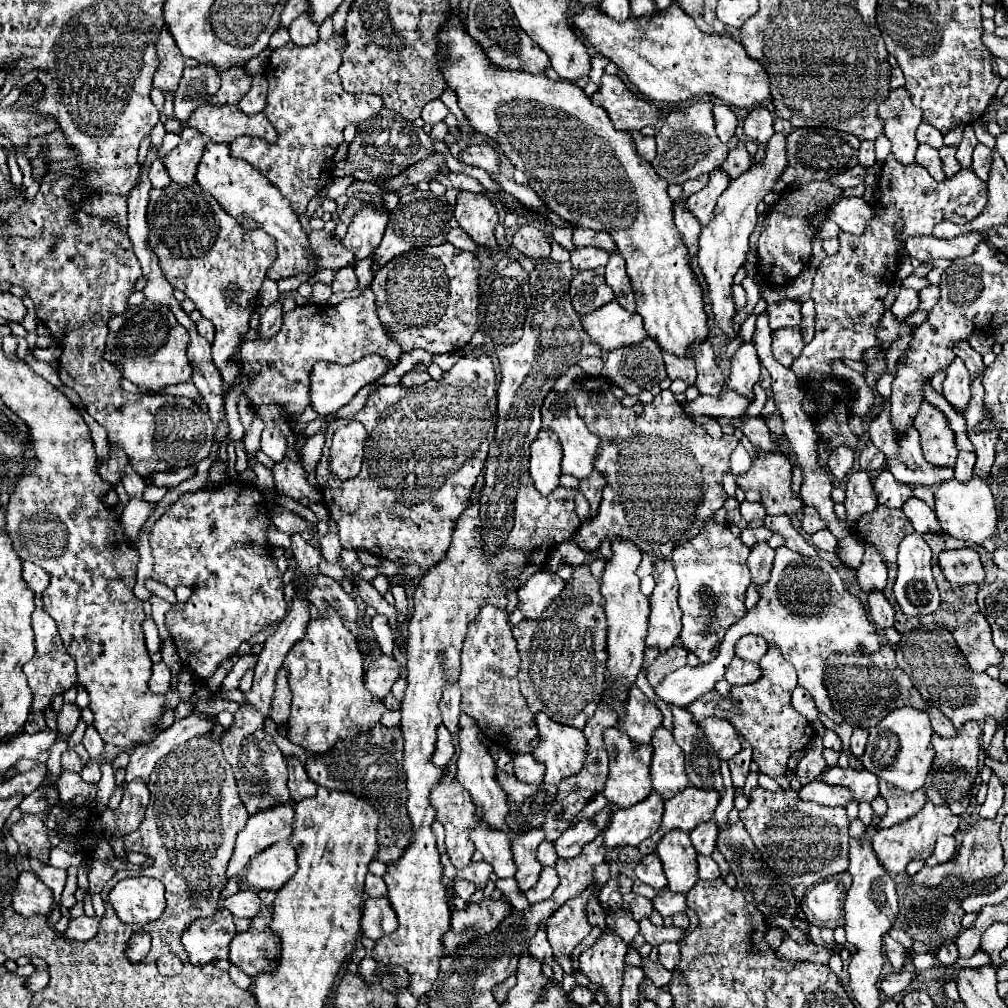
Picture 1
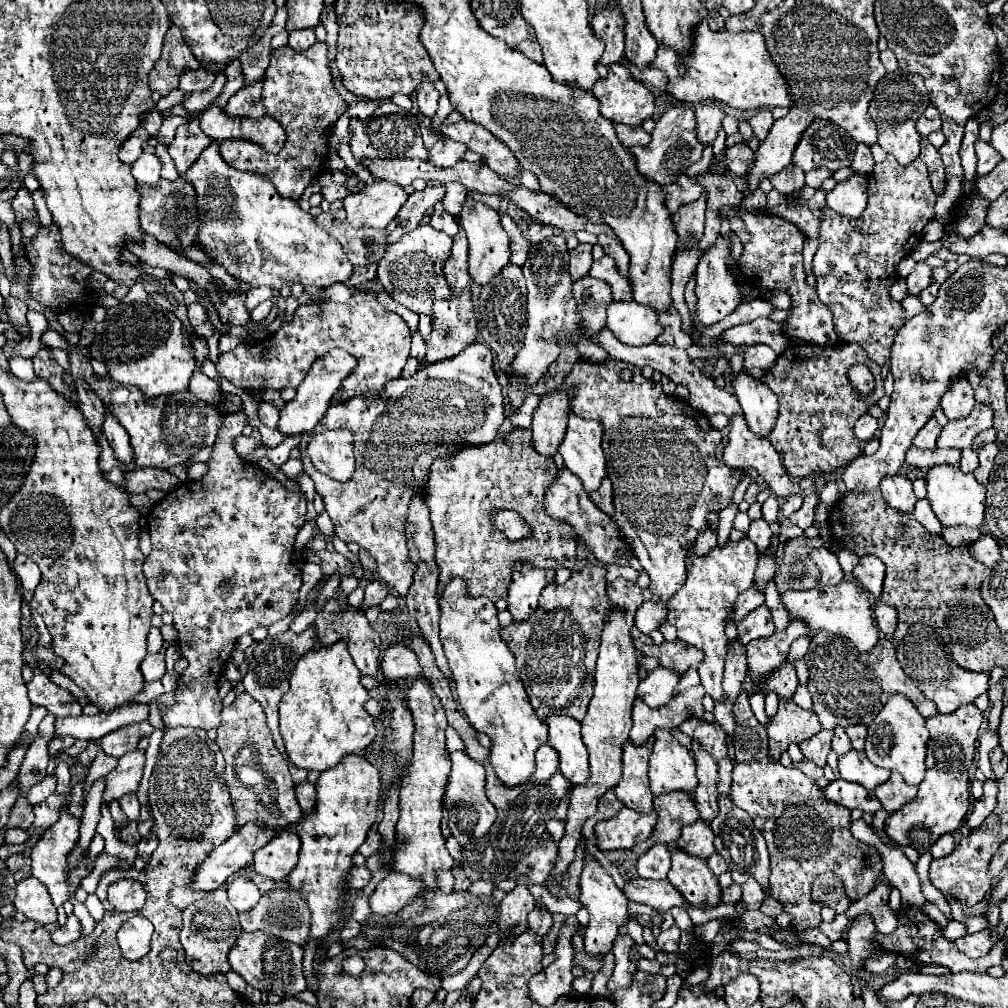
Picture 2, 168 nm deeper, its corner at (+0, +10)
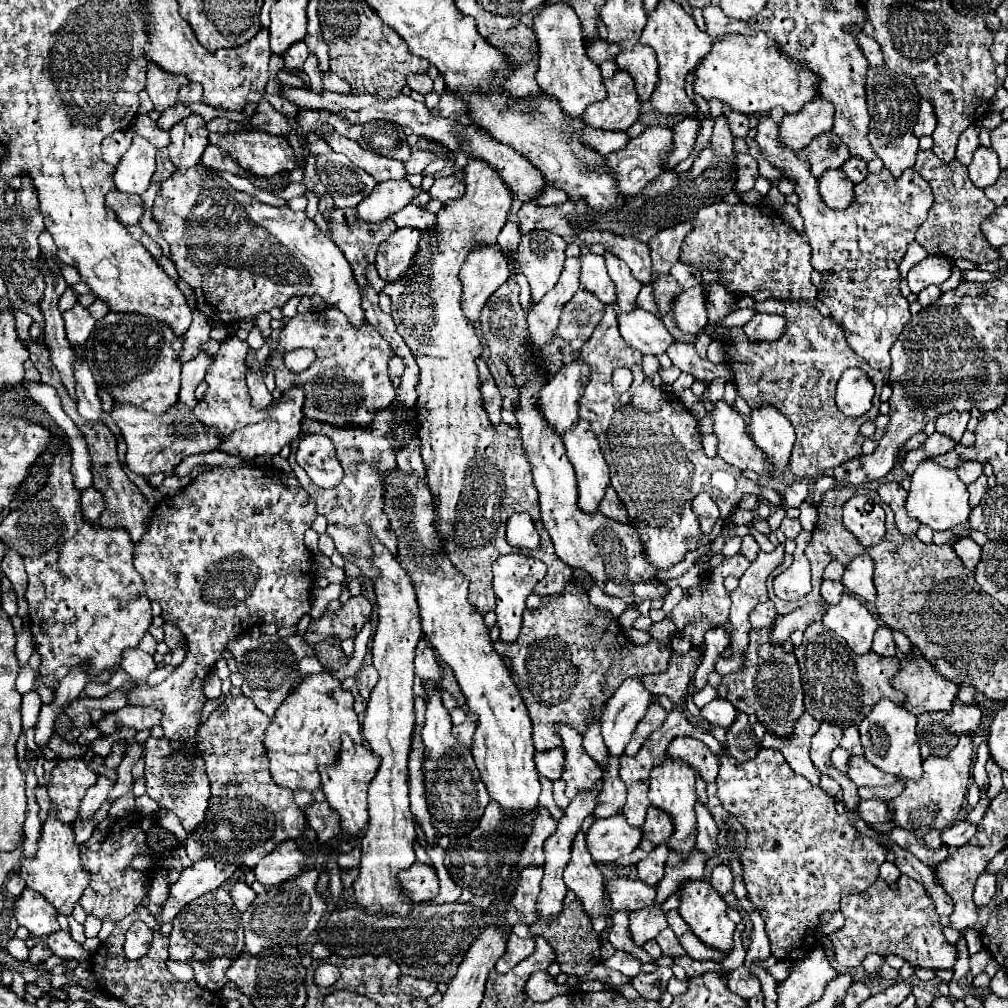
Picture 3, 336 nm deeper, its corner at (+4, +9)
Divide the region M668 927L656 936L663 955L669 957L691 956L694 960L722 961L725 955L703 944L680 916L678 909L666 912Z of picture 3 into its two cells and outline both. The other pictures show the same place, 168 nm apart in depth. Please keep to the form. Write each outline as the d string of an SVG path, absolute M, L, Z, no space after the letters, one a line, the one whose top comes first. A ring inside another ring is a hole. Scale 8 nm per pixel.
M678 909L666 912L666 920L668 927L676 934L676 939L679 940L682 948L684 948L687 955L691 956L694 960L710 959L720 962L725 958L725 955L723 955L721 951L717 951L715 948L701 943L700 938L690 930L686 921L682 919Z
M666 927L662 930L658 936L656 936L656 942L660 945L663 955L669 957L682 957L687 955L679 940L676 939L676 934L671 928Z

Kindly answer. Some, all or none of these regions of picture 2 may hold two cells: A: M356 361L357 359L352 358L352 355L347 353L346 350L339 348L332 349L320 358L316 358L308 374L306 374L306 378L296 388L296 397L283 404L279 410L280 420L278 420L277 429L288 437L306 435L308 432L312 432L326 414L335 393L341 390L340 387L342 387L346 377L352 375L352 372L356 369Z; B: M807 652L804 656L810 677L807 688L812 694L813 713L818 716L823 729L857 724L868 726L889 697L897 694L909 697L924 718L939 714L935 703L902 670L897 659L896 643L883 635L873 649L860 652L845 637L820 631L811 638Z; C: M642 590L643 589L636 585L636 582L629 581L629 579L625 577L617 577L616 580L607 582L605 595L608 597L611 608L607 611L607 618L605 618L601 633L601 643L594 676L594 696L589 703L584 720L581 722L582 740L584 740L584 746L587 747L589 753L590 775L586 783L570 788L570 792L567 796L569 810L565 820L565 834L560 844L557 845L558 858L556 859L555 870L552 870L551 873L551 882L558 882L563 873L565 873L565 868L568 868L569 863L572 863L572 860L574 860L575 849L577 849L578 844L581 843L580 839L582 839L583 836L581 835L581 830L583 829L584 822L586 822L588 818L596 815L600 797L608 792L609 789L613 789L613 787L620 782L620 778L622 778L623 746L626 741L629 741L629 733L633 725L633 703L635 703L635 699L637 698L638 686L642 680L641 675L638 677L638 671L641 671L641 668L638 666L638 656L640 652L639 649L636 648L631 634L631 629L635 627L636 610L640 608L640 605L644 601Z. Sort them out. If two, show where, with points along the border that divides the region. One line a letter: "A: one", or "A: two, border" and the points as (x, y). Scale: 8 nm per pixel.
A: one
B: one
C: one

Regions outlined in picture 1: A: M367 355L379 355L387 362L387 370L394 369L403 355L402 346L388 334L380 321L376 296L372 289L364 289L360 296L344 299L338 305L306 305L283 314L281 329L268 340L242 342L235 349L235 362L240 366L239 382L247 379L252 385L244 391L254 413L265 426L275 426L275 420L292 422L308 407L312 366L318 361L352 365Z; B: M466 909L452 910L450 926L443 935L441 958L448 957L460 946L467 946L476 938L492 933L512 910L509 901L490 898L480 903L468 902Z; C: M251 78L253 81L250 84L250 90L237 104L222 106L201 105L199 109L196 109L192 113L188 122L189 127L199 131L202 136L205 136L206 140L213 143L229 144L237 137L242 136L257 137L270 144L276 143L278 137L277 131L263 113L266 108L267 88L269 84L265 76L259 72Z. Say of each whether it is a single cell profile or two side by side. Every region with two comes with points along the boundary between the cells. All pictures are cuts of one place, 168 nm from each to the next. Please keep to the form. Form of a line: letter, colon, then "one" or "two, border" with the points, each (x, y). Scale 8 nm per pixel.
A: one
B: one
C: two, border (237, 104), (237, 108), (245, 113), (254, 114), (258, 111), (262, 112)

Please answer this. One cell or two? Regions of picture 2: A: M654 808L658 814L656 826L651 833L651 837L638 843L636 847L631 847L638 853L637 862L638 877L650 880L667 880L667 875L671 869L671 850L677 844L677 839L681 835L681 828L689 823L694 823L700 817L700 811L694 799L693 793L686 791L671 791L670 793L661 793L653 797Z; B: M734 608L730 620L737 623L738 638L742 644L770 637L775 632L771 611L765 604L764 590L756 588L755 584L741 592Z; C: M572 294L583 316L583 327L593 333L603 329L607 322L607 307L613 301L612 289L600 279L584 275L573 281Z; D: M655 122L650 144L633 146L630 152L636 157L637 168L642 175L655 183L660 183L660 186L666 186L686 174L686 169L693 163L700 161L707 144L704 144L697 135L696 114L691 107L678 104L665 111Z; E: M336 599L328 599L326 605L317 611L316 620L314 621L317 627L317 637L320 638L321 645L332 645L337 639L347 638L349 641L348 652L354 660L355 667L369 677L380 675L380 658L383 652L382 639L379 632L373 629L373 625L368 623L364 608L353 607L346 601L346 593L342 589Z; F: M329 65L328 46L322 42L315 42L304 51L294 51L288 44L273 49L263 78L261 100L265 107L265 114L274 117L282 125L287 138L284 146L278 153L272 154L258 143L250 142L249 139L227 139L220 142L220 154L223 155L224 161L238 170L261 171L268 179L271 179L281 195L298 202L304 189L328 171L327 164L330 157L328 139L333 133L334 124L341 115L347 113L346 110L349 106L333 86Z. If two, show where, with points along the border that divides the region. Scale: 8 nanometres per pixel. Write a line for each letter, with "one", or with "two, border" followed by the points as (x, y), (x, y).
A: two, border (669, 847), (662, 843), (657, 843), (639, 856)
B: two, border (764, 604), (756, 606), (736, 622)
C: one
D: one
E: one
F: one

